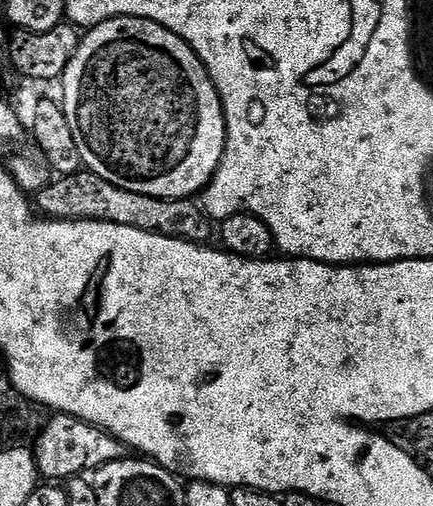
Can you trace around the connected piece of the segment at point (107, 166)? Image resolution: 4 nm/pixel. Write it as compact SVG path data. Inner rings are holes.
M113 17L109 21L93 26L80 38L71 63L67 63L65 74L59 79L60 85L59 101L74 133L75 144L79 147L81 164L88 172L107 179L107 183L115 183L115 187L123 187L127 191L139 191L139 195L151 195L172 201L183 201L200 194L215 175L225 150L225 112L215 83L206 71L205 64L199 59L199 55L195 55L189 44L179 39L179 35L167 31L167 27L142 17Z

